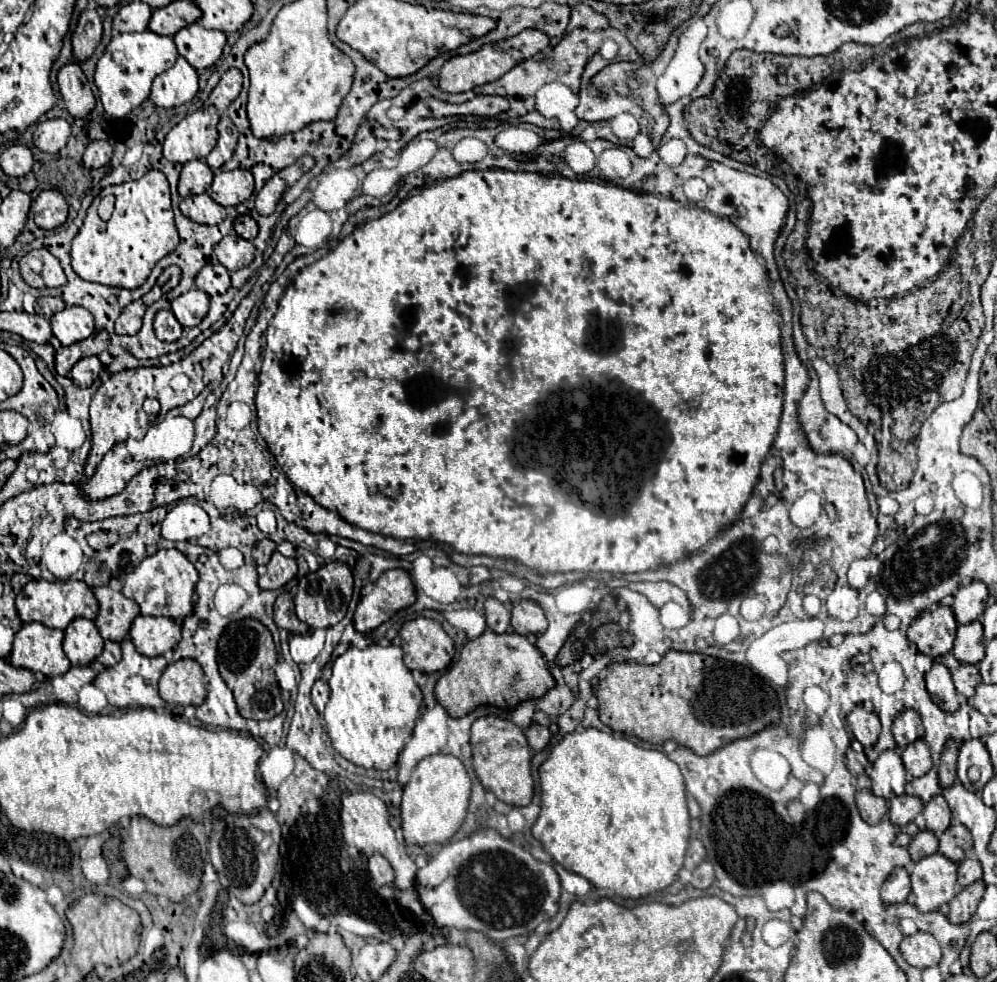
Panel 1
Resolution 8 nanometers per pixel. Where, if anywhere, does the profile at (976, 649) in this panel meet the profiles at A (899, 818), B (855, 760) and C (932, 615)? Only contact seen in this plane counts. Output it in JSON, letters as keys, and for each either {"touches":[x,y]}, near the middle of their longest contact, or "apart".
{"A":"apart","B":"apart","C":{"touches":[954,639]}}

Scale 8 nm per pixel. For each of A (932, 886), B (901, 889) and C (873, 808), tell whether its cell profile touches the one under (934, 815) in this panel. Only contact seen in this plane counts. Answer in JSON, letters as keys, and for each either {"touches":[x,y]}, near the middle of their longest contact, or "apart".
{"A":"apart","B":"apart","C":"apart"}

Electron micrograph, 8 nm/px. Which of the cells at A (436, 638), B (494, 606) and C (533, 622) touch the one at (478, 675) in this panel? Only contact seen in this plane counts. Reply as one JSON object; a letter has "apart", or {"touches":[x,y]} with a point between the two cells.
{"A":{"touches":[450,663]},"B":{"touches":[497,632]},"C":{"touches":[518,633]}}

